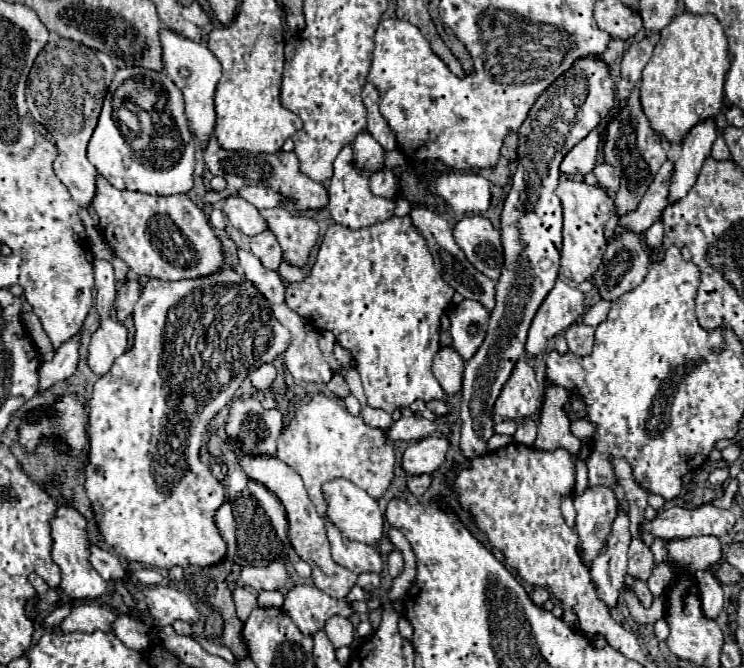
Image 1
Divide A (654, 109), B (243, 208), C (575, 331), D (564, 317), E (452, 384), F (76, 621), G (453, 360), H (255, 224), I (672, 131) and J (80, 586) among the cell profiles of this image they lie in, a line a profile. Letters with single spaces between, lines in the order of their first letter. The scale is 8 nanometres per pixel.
A I
B H
C
D
E G
F
J

